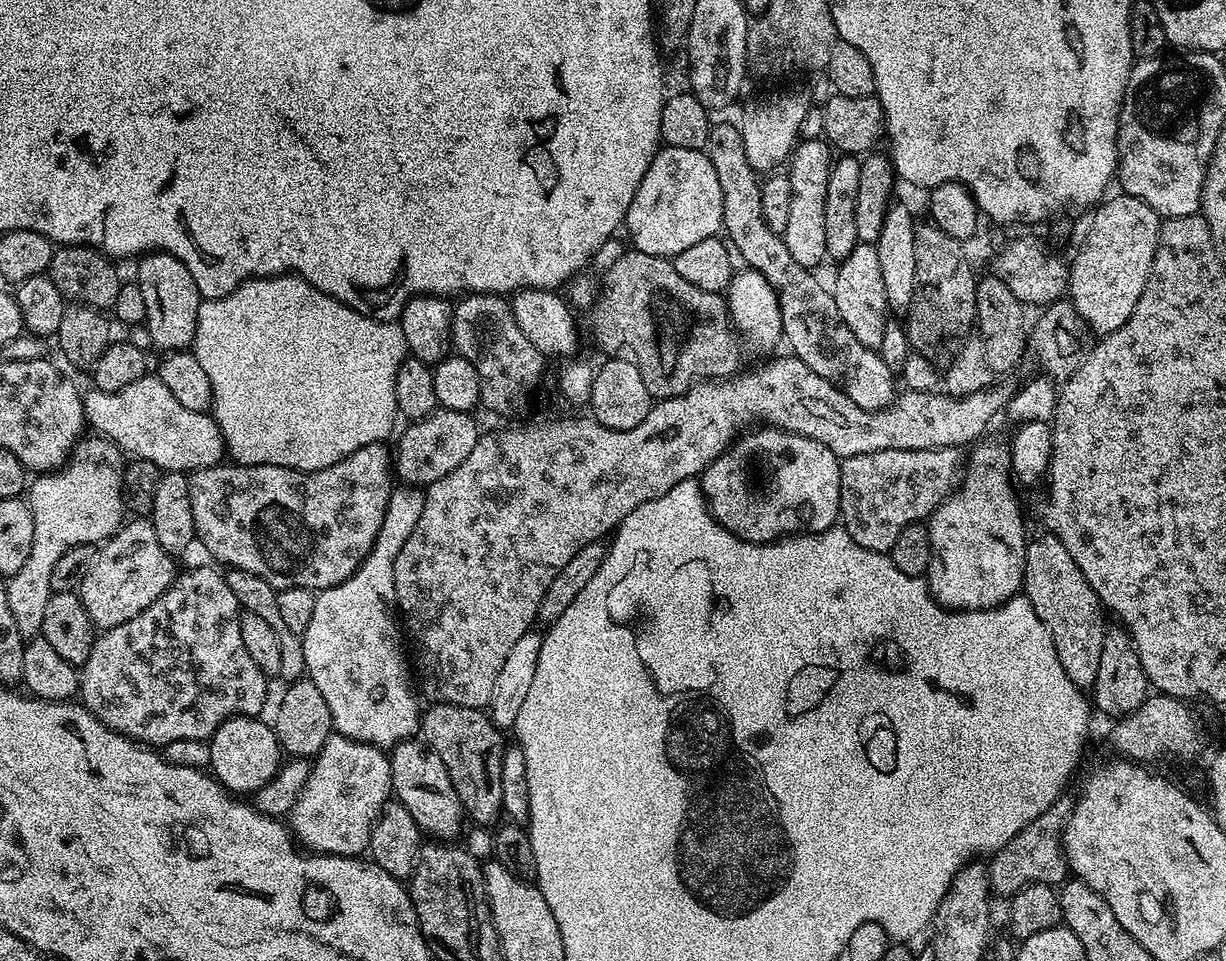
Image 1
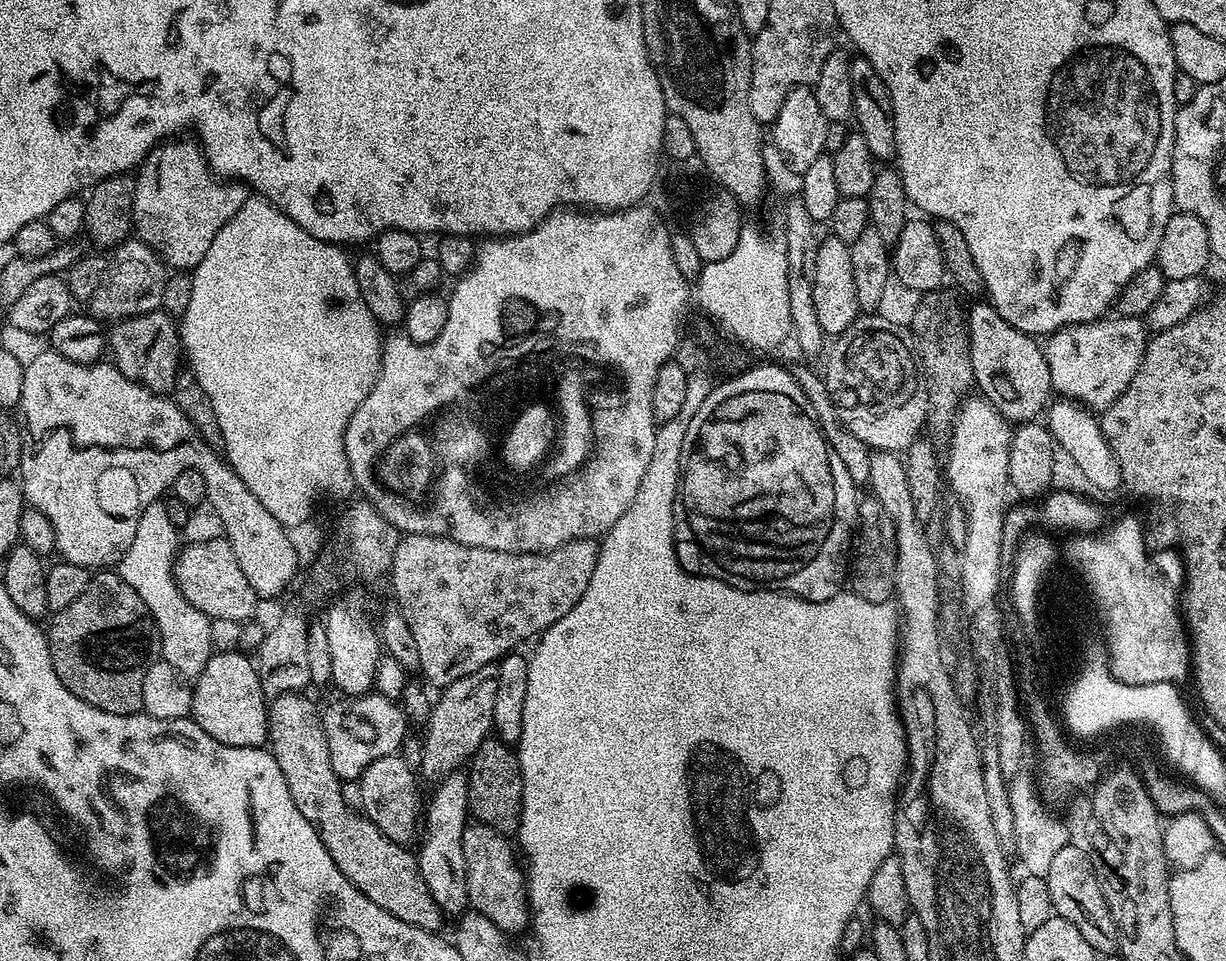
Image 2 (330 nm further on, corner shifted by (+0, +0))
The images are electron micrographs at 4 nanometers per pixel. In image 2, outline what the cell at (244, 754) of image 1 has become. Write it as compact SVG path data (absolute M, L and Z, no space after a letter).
M217 651L209 658L202 674L194 680L190 716L210 738L226 746L258 748L268 740L269 701L257 665L240 652Z

